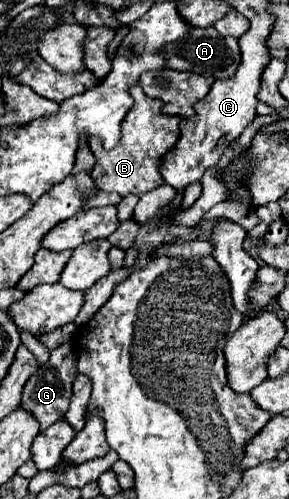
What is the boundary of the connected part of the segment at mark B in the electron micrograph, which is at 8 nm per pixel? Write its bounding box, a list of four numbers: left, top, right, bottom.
[88,85,180,197]

